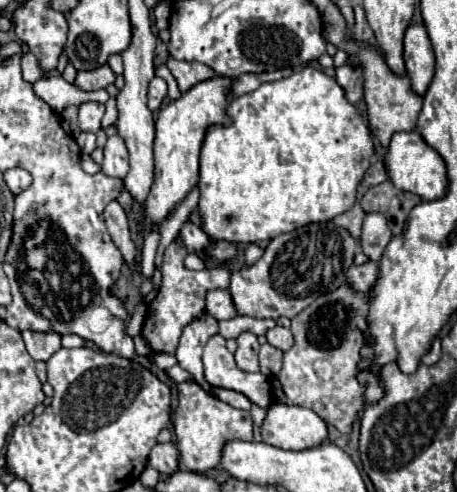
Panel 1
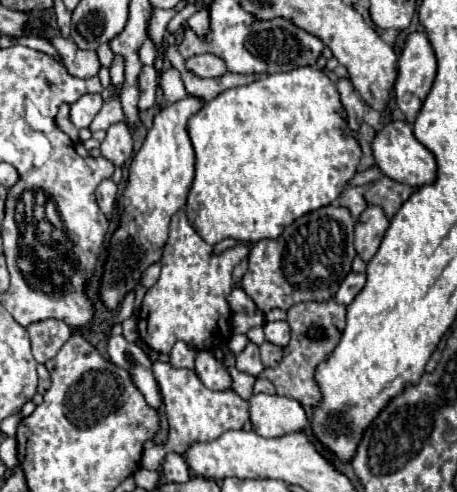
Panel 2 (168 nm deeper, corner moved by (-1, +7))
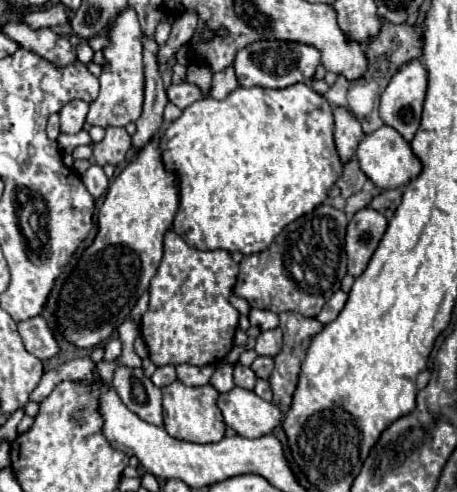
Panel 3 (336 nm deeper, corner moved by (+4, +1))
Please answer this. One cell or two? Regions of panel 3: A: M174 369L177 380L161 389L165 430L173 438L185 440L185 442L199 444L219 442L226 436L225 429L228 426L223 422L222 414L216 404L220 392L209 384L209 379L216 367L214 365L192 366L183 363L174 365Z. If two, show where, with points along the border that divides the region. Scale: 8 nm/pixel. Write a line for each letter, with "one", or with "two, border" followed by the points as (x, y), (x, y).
A: two, border (177, 381), (187, 385), (208, 384)

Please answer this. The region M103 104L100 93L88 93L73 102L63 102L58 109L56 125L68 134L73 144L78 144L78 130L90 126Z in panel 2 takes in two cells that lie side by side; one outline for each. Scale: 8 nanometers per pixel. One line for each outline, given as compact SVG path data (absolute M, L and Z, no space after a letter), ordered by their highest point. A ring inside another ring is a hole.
M88 93L71 102L70 118L79 129L88 128L104 104L100 93Z
M63 102L63 104L59 106L55 121L58 128L62 129L63 132L66 132L66 134L68 134L68 137L72 139L73 144L78 144L79 128L76 128L76 126L74 126L74 123L71 121L70 108L71 102Z

